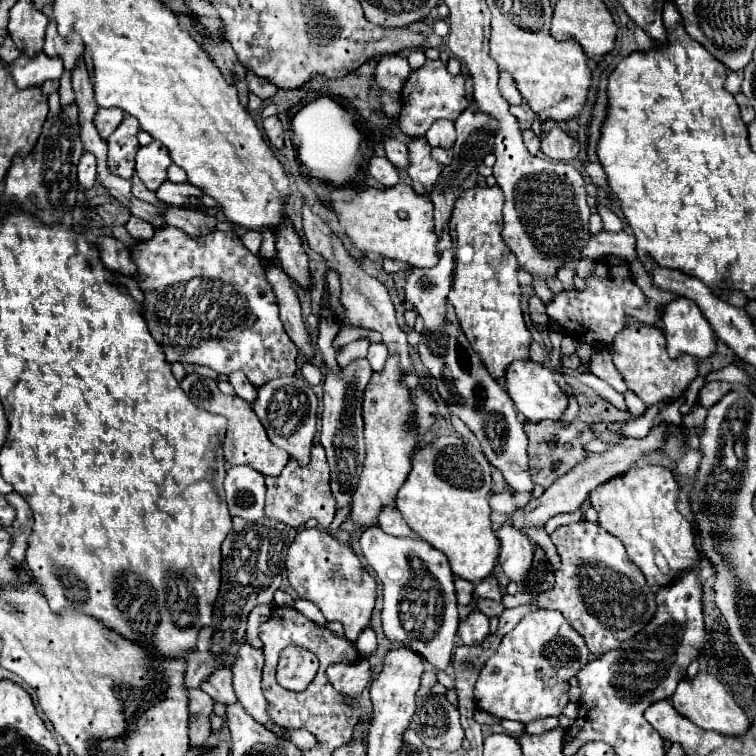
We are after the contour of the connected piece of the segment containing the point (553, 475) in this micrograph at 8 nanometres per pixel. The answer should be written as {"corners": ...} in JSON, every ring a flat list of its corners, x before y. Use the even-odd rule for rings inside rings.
{"corners":[[544,420,544,422,538,422,538,424,526,422,524,430,526,430,528,440,530,440,530,446,528,446,530,474,532,474,534,484,540,484,542,488,548,488,554,480,558,480,570,468,574,468,574,464,582,462,588,456,588,452,584,452,584,444,594,438,594,432,590,430,590,426,586,426,580,420,574,420,574,424,570,424,570,426,564,426,562,422,552,422,552,420],[552,434,558,436,558,444,556,444,554,450,548,444,550,438,552,438]]}

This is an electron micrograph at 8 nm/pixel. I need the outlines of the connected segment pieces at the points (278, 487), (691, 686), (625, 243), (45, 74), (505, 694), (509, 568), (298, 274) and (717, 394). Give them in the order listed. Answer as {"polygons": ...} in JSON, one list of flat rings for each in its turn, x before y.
{"polygons":[[[314,444,312,448,312,458,306,466,300,466,296,460,290,460,286,464,286,468,282,470,280,478,270,480,266,484,266,488,270,490,270,496,274,498,272,506,276,510,276,518,300,528,304,526,308,520,316,520,322,528,328,528,330,522,334,520,334,512,336,512,336,500,330,492,330,466,326,460,326,452,322,448,322,444]],[[698,672,694,678,684,676,678,682,678,688,672,694,670,704,702,730,714,730,722,734,744,734,750,726,750,720,746,718,742,708,736,704,736,700,726,692,722,682,708,672]],[[600,230,598,234,590,236,588,244,580,252,582,258,602,258,602,256,610,256,610,254,622,256,626,260,636,258,634,236,626,234,624,230,620,230,620,232]],[[38,54,34,58,20,56,10,64,10,72,18,84,18,88,30,88,36,84,44,84,46,80,58,80,62,76,62,60,48,58,46,54]],[[536,610,526,614,512,632,502,636,502,642,494,656,482,666,480,676,474,686,474,702,478,710,490,712,496,718,508,718,518,722,530,722,546,716,560,716,562,708,568,702,566,688,570,686,568,680,576,676,576,672,588,662,590,652,586,648,584,638,566,624,566,618,554,610]],[[508,522,496,528,496,536,502,546,500,560,498,560,500,568,510,576,512,582,522,584,532,564,534,544,528,540,524,532,518,532,518,528,514,528]],[[286,220,278,230,276,230,276,250,278,250,278,260,282,264,282,270,298,282,302,288,312,286,312,274,308,268,308,256,302,248,302,240,294,232,290,220]],[[716,380,716,382,710,382,708,386,704,386,700,390,700,402,704,408,712,408,718,400,722,400,722,396,726,396,726,392,732,390,732,384,728,382,722,382,722,380]]]}

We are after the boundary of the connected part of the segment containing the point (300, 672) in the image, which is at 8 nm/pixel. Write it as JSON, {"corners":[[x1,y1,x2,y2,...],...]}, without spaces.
{"corners":[[290,646,280,652,276,680,286,690,306,690,318,670,318,658,306,648]]}

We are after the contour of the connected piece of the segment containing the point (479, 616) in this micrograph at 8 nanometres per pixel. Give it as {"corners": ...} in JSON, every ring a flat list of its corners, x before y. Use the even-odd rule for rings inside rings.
{"corners":[[472,610,458,626,458,636,464,644,474,646,480,644,482,640,486,640,490,634,490,626,488,626,488,616,484,616,480,610]]}

